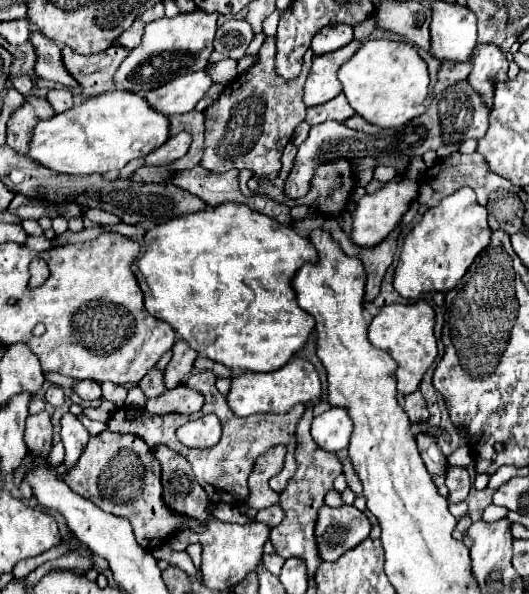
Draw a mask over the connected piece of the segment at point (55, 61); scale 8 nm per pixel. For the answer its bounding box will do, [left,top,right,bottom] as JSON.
[31,28,77,88]

